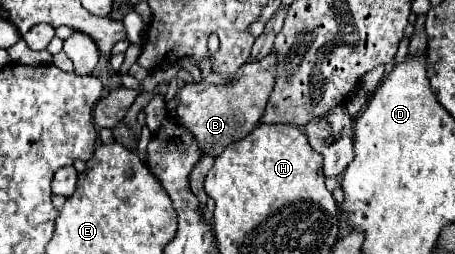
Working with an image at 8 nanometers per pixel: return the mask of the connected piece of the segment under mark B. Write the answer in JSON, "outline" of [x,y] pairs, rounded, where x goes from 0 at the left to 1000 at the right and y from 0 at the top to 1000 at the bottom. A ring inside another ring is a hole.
{"outline":[[[596,209],[565,248],[538,248],[530,264],[530,311],[521,319],[446,335],[446,343],[437,343],[437,327],[407,327],[385,374],[393,406],[389,469],[398,476],[398,492],[411,492],[411,508],[424,524],[442,610],[473,618],[503,563],[530,555],[565,500],[578,453],[578,406],[587,406],[600,335],[604,335],[604,217]]]}

